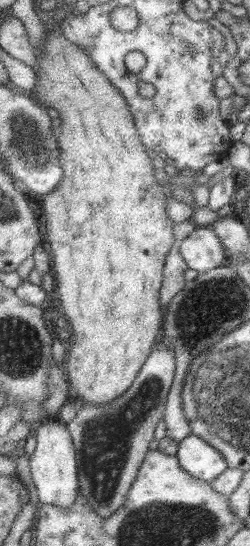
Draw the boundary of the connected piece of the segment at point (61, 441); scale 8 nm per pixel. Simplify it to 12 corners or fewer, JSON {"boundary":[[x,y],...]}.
{"boundary":[[44,420],[30,473],[40,503],[72,508],[79,458],[67,423]]}

